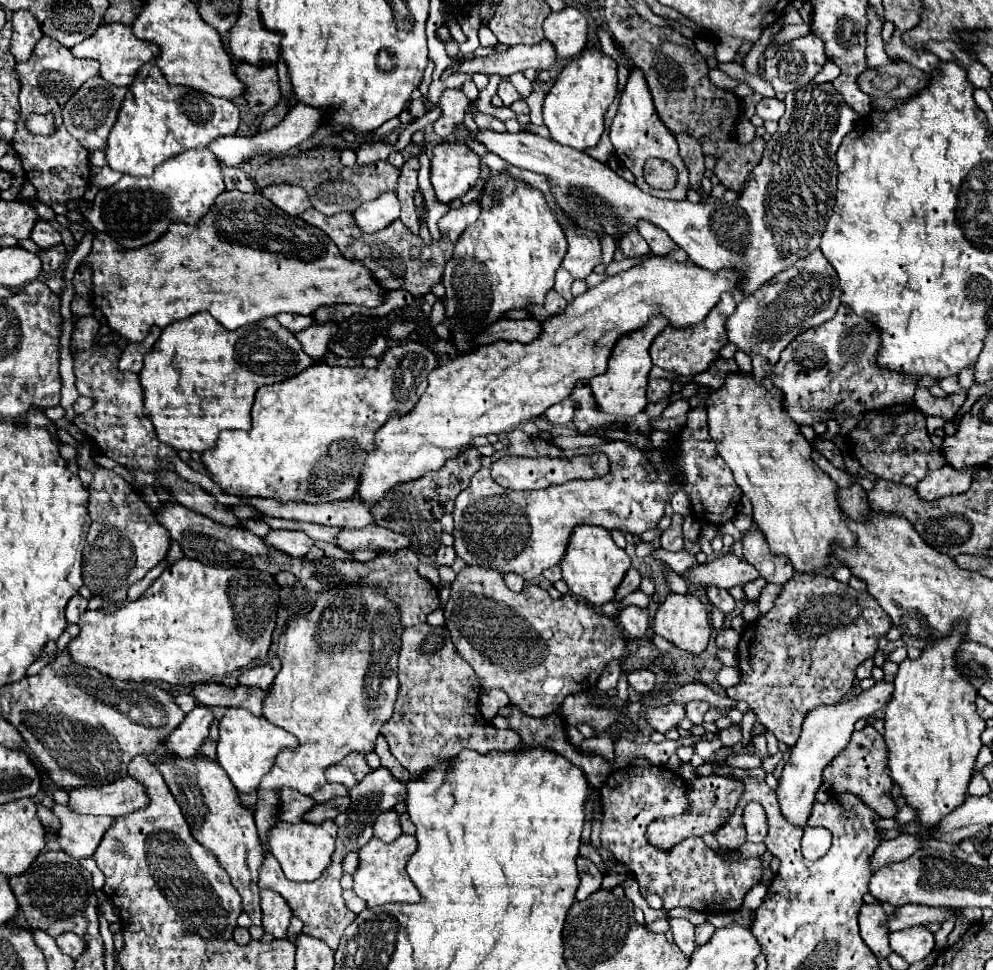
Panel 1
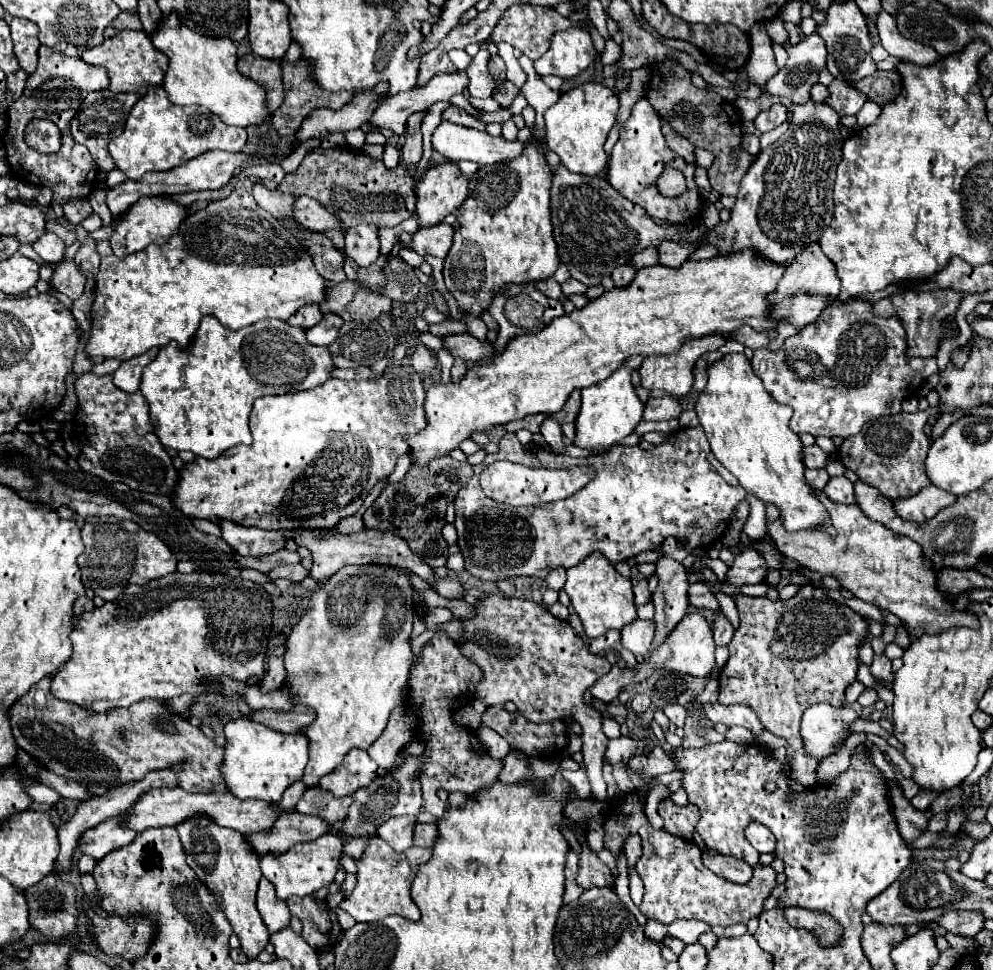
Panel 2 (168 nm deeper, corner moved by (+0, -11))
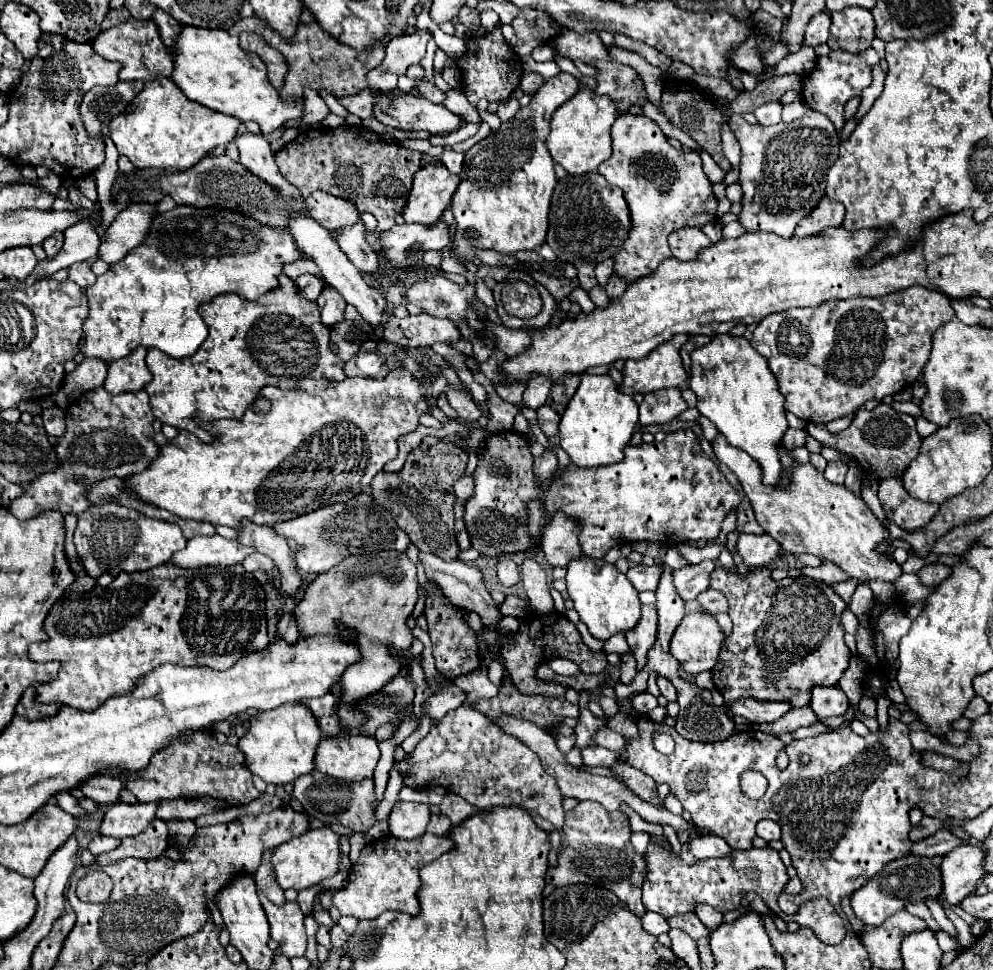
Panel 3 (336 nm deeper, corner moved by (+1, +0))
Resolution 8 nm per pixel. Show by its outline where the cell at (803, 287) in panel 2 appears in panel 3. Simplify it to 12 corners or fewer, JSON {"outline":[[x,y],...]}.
{"outline":[[822,196],[800,220],[794,236],[804,238],[840,226],[844,206]]}

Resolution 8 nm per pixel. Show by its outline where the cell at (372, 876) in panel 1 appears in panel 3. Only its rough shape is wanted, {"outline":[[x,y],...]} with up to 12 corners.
{"outline":[[448,836],[366,844],[332,896],[342,916],[420,914],[420,868]]}

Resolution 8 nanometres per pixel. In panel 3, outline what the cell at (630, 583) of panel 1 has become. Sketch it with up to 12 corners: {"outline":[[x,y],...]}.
{"outline":[[636,564],[626,572],[632,586],[656,590],[660,566]]}

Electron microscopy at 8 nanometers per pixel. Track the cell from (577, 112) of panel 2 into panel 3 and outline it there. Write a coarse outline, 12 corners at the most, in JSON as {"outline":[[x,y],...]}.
{"outline":[[588,88],[552,116],[546,148],[574,176],[612,154],[618,112]]}

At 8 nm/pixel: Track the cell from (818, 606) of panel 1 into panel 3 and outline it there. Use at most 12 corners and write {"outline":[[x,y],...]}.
{"outline":[[726,568],[712,680],[808,706],[848,668],[848,604],[808,576]]}

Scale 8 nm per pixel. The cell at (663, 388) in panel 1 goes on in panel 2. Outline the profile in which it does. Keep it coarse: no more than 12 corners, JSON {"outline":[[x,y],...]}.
{"outline":[[649,397],[643,419],[675,419],[681,405],[675,397]]}

